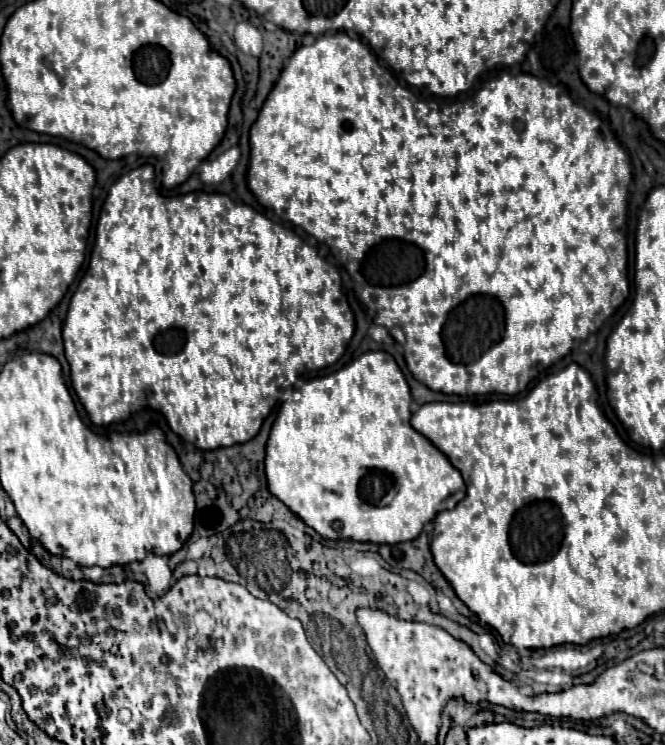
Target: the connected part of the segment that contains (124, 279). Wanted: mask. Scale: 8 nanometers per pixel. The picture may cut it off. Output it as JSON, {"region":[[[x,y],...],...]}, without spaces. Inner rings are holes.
{"region":[[[143,165],[125,173],[109,189],[97,221],[97,239],[89,259],[89,269],[71,297],[67,319],[63,325],[63,347],[71,367],[71,385],[79,401],[83,403],[91,423],[97,427],[125,421],[143,409],[153,409],[165,417],[173,433],[177,433],[183,441],[193,443],[197,449],[207,451],[247,443],[259,433],[263,419],[277,405],[277,393],[281,391],[281,387],[297,387],[305,381],[309,371],[319,371],[325,365],[333,365],[343,355],[349,339],[353,337],[355,321],[347,297],[341,291],[339,271],[335,265],[321,259],[317,251],[303,243],[301,237],[297,237],[291,229],[273,223],[247,205],[233,203],[225,195],[195,191],[187,195],[167,197],[161,191],[163,189],[159,187],[155,169],[151,165]]]}

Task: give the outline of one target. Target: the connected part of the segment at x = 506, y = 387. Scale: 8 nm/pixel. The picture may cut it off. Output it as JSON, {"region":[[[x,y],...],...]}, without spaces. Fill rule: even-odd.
{"region":[[[344,31],[337,33],[326,33],[323,37],[317,37],[317,41],[309,47],[301,47],[301,51],[297,51],[297,55],[293,55],[289,59],[289,65],[281,71],[277,83],[273,85],[271,93],[267,95],[263,109],[259,111],[257,121],[251,125],[249,131],[249,145],[251,145],[251,159],[249,159],[249,169],[247,169],[247,185],[251,189],[251,193],[257,197],[257,201],[271,209],[279,219],[283,215],[283,221],[289,221],[293,227],[301,227],[305,233],[313,235],[319,243],[325,243],[331,251],[331,255],[335,257],[335,261],[349,273],[349,277],[353,279],[353,291],[357,293],[357,299],[367,307],[367,315],[371,317],[371,321],[375,325],[381,327],[401,327],[407,341],[405,341],[405,361],[409,371],[413,373],[413,377],[421,383],[425,383],[429,389],[433,391],[441,391],[445,395],[461,395],[461,397],[469,397],[469,395],[487,395],[487,393],[499,393],[499,395],[519,395],[521,391],[527,389],[527,385],[541,373],[545,371],[549,365],[553,365],[555,361],[563,359],[567,351],[571,351],[577,343],[581,343],[583,339],[587,339],[591,333],[595,333],[607,317],[611,317],[615,313],[615,309],[625,301],[627,297],[627,267],[625,267],[625,235],[623,235],[623,225],[625,225],[625,209],[627,209],[627,187],[631,183],[631,159],[627,155],[627,151],[619,145],[619,141],[611,135],[605,133],[601,129],[601,125],[609,125],[605,119],[601,119],[597,113],[589,113],[585,111],[581,105],[575,105],[571,101],[571,97],[567,95],[567,91],[561,85],[551,85],[545,79],[537,79],[531,75],[515,75],[515,77],[507,77],[505,79],[495,79],[495,81],[487,81],[483,83],[479,89],[465,93],[461,97],[455,99],[447,99],[447,97],[431,97],[431,99],[419,99],[417,95],[413,95],[411,89],[401,87],[397,83],[397,79],[393,77],[393,73],[385,67],[381,67],[377,63],[377,59],[373,57],[371,49],[361,43],[359,39],[353,39],[349,35],[345,35]],[[573,251],[577,265],[573,267],[565,267],[567,265],[567,255]]]}

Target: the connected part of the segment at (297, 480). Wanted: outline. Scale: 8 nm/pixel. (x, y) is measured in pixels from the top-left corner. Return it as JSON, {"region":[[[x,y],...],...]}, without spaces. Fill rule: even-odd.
{"region":[[[369,351],[363,353],[359,359],[355,359],[351,365],[345,365],[343,369],[325,375],[325,377],[315,377],[311,381],[307,381],[303,387],[299,389],[291,389],[285,393],[283,405],[279,409],[279,415],[271,427],[269,433],[269,441],[267,441],[267,455],[265,455],[265,475],[267,475],[267,487],[271,491],[273,497],[277,497],[281,503],[285,503],[293,515],[297,515],[305,525],[313,527],[323,539],[351,539],[351,541],[361,541],[361,543],[377,543],[377,545],[395,545],[395,543],[403,543],[403,541],[411,541],[415,539],[425,523],[433,521],[435,515],[439,511],[443,511],[443,503],[455,495],[457,491],[463,489],[465,493],[465,483],[461,473],[447,461],[447,457],[435,449],[431,445],[431,441],[423,435],[419,435],[411,425],[409,425],[409,401],[411,401],[411,393],[409,393],[409,385],[401,373],[401,369],[397,367],[397,363],[393,361],[393,357],[385,351]]]}

